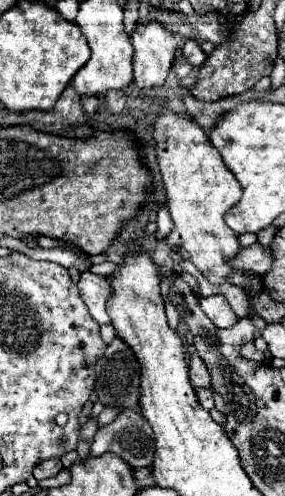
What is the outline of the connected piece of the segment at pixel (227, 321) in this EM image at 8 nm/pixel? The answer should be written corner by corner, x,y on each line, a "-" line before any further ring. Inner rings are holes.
212,295
206,299
200,299
200,309
208,315
208,319
218,327
218,329
228,329
232,327
238,317
228,305
228,301
222,295

